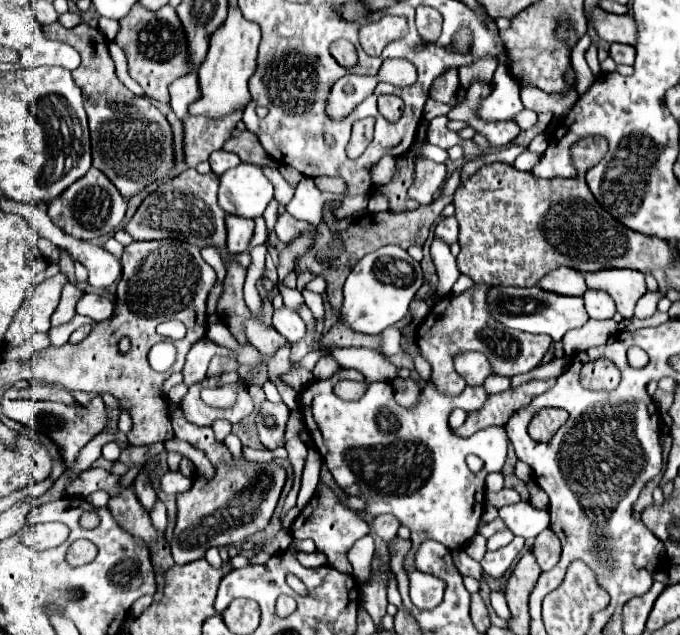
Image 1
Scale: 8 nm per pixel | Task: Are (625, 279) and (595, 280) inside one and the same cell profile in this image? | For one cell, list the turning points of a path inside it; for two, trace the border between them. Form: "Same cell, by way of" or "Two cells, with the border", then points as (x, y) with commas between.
Same cell, by way of (610, 280)

